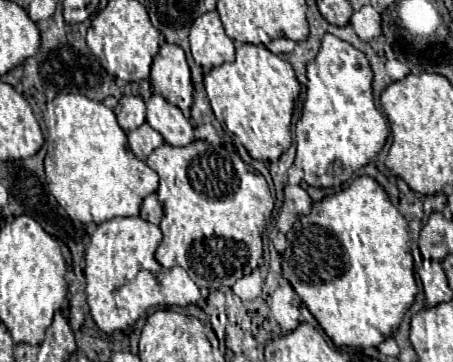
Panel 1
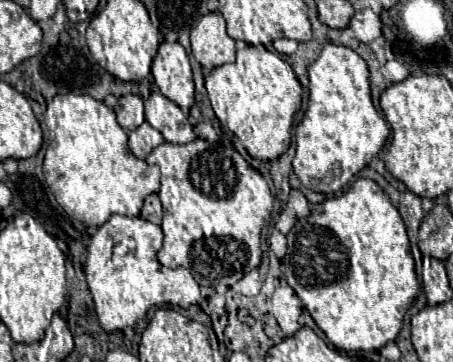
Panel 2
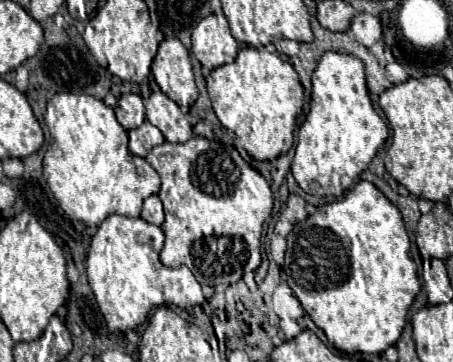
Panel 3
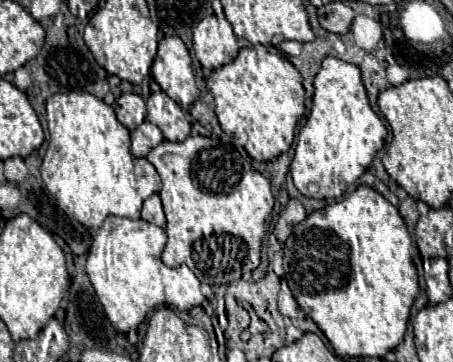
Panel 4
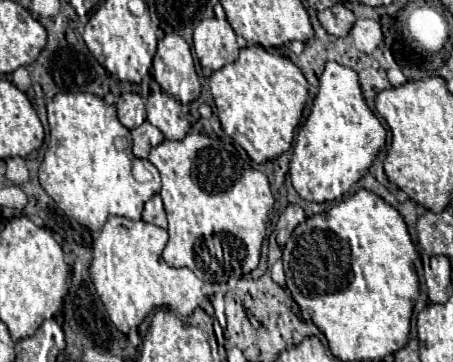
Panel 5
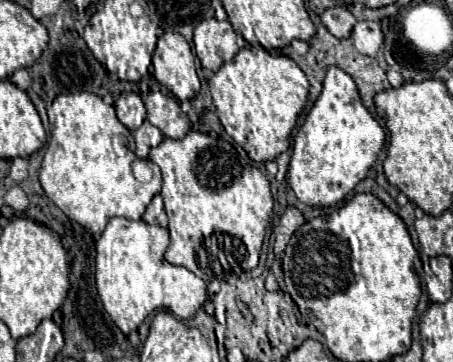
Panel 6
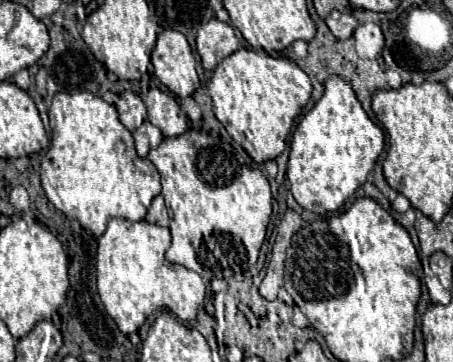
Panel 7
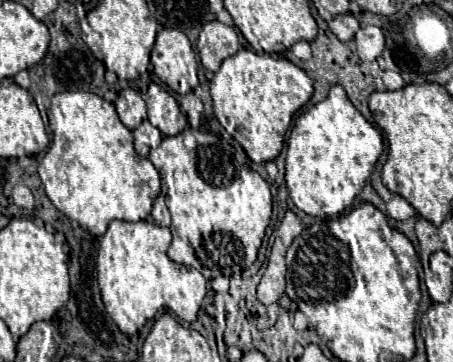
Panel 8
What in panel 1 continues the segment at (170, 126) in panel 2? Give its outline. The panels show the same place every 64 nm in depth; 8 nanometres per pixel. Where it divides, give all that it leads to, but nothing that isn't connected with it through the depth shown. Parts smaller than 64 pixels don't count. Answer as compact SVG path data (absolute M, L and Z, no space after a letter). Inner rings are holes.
M152 94L146 102L146 122L162 134L164 142L170 146L186 146L194 142L194 128L184 118L180 108L166 102L160 94Z

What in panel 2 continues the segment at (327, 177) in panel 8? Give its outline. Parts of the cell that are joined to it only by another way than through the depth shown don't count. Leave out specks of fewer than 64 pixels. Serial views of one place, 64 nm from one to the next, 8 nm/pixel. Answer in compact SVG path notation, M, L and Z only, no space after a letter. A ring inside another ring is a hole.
M326 42L318 60L308 66L310 98L302 122L296 126L294 172L314 192L340 192L382 150L390 128L376 112L370 96L370 70L352 48Z

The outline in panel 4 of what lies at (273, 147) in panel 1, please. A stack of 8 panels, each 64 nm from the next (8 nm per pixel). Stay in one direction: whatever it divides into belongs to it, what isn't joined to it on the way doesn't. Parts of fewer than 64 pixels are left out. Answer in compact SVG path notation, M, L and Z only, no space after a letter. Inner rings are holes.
M264 46L242 48L240 54L236 56L236 60L214 70L210 74L210 78L206 80L206 84L208 84L210 94L214 96L214 106L216 106L214 112L220 120L222 130L232 136L233 144L237 142L242 145L250 158L264 162L264 160L274 160L276 156L290 150L290 146L294 142L292 132L296 130L296 124L306 110L304 108L306 92L302 86L300 72L290 64L288 58L284 58L280 54L270 54Z

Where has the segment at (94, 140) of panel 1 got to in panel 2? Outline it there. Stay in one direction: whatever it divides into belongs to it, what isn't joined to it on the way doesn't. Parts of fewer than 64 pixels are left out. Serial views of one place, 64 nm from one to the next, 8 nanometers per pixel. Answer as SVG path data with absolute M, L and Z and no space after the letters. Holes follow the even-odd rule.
M58 94L47 104L44 120L50 134L44 158L44 176L58 204L70 218L90 216L90 224L86 226L100 226L114 214L138 216L144 198L160 190L160 170L156 166L148 166L146 161L136 158L128 150L128 136L116 122L114 110L104 102L98 102L88 94Z

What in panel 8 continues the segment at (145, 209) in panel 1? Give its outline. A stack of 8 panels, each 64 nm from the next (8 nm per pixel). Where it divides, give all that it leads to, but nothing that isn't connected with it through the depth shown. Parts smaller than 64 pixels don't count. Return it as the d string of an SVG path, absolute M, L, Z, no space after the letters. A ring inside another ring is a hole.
M158 196L154 200L154 206L152 206L152 212L148 214L146 218L150 224L156 224L156 226L170 226L170 212L164 204L164 196Z

